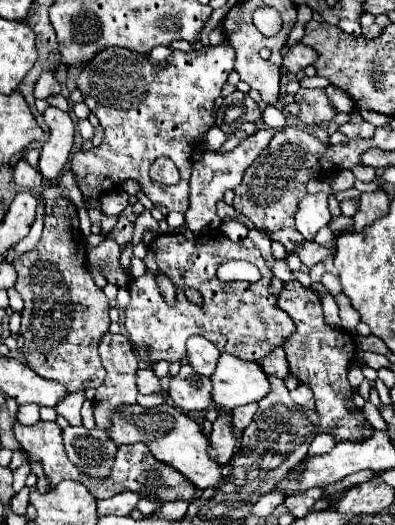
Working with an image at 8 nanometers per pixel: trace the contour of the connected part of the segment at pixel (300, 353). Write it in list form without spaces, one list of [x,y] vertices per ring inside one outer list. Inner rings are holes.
[[[286,282],[286,290],[278,294],[278,306],[292,316],[296,322],[296,332],[286,338],[282,347],[288,356],[290,372],[302,382],[308,384],[316,398],[316,412],[320,414],[320,430],[332,432],[338,440],[362,440],[368,438],[374,430],[358,430],[358,424],[364,422],[362,414],[352,414],[344,400],[352,396],[348,384],[348,368],[356,358],[356,340],[350,332],[342,328],[332,328],[324,322],[320,294],[314,294],[310,288],[304,288],[300,282]]]

